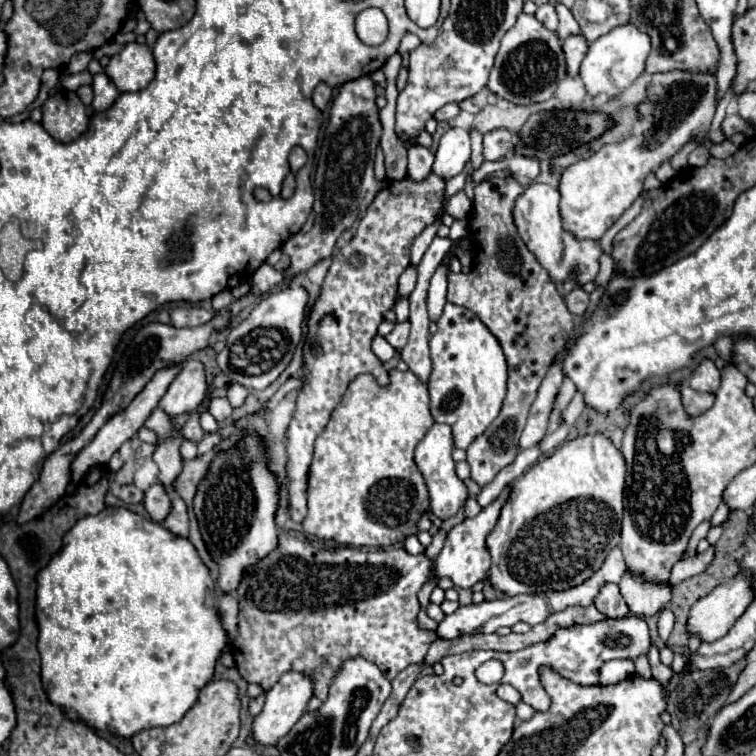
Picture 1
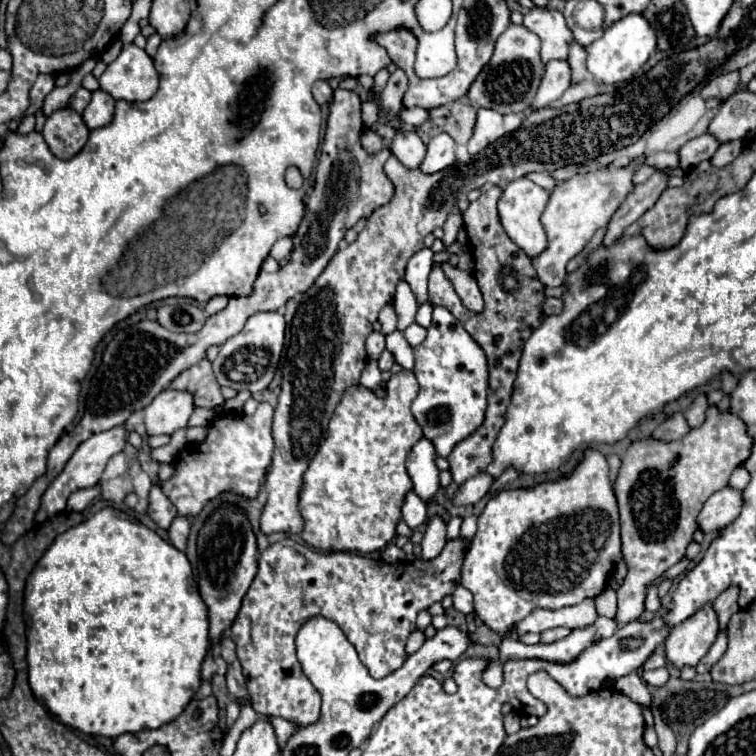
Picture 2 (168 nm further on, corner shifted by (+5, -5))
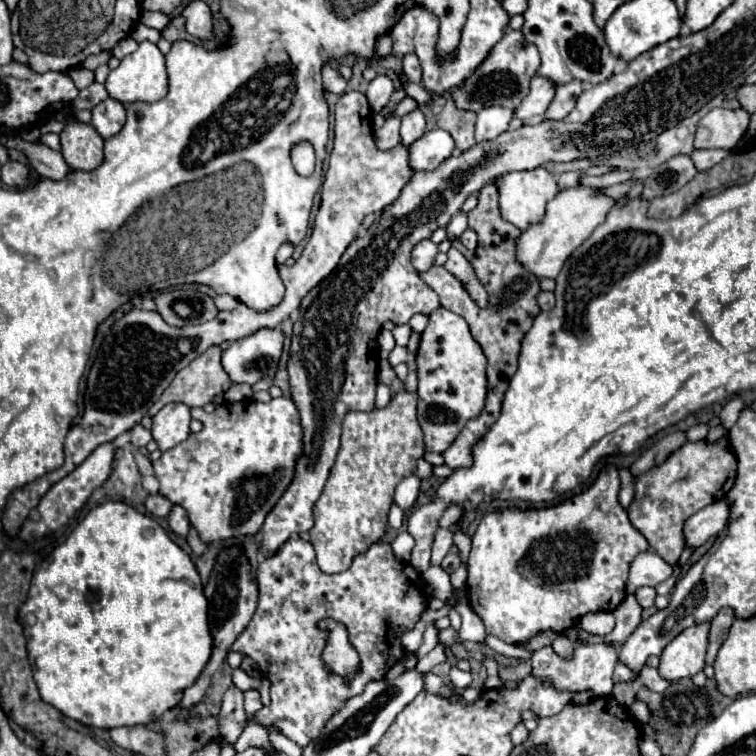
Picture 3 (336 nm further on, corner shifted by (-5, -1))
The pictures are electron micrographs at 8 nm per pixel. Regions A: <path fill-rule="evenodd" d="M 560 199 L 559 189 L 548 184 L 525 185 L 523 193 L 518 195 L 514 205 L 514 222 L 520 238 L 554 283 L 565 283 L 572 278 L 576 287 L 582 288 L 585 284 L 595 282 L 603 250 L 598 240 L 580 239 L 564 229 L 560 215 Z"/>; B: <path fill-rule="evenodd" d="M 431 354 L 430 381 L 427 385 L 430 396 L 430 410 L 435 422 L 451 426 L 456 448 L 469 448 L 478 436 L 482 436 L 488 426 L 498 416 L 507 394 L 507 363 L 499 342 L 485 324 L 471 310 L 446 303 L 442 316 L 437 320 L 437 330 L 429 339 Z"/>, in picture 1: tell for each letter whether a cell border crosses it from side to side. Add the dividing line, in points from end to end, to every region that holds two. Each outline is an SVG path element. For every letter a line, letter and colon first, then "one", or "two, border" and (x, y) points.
A: one
B: one

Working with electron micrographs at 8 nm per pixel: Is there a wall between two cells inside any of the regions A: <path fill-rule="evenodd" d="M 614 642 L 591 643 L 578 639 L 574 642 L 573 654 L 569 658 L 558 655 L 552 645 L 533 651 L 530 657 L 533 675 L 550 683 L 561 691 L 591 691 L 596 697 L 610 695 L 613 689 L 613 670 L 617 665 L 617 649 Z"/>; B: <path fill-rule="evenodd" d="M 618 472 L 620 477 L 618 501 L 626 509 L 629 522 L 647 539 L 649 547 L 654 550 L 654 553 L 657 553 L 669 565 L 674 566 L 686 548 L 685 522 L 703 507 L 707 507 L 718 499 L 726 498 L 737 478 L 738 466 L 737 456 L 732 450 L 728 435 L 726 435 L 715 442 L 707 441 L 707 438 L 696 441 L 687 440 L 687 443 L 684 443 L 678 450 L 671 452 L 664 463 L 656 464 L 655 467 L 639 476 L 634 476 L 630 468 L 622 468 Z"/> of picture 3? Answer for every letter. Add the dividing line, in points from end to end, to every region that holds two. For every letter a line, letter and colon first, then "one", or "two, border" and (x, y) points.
A: one
B: two, border (634, 476), (633, 496), (626, 510)

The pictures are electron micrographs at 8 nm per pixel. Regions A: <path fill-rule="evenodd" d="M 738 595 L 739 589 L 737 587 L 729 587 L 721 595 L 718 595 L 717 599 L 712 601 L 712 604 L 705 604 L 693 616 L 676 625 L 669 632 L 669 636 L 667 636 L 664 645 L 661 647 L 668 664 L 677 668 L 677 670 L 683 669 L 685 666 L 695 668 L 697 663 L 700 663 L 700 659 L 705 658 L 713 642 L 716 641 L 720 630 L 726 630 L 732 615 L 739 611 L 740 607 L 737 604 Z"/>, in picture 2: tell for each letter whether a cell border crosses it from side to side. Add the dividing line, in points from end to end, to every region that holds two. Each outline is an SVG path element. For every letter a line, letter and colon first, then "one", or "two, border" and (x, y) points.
A: two, border (712, 604), (712, 609), (715, 612), (720, 629)

